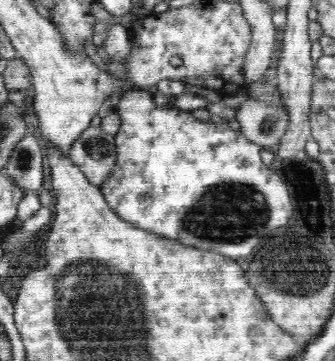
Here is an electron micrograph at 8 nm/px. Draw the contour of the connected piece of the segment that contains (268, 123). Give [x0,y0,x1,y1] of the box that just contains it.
[235,94,288,148]

